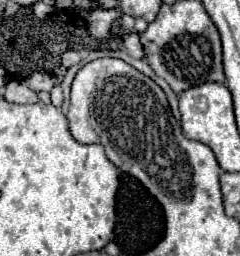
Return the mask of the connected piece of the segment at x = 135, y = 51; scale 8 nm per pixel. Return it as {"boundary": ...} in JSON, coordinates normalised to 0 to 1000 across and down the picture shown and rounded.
{"boundary":[[[571,125],[521,133],[521,141],[513,141],[513,180],[521,180],[521,195],[538,203],[538,219],[554,219],[554,227],[596,227],[596,188],[588,188],[579,133],[571,133]]]}

